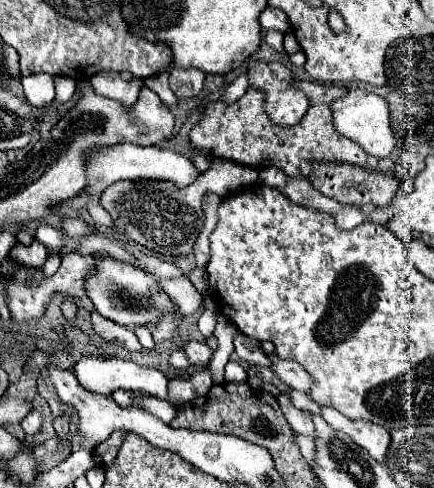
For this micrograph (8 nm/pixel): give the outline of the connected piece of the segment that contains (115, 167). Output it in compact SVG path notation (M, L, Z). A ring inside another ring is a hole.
M113 145L113 149L97 149L93 157L89 157L89 165L85 165L87 171L87 185L83 193L89 197L89 215L91 223L97 227L110 227L117 234L123 235L124 231L113 224L113 219L103 207L99 205L99 195L105 187L109 187L113 181L119 179L157 179L157 181L173 181L177 187L187 187L193 183L199 175L195 165L185 157L169 149L159 149L159 147L141 147L141 145Z

